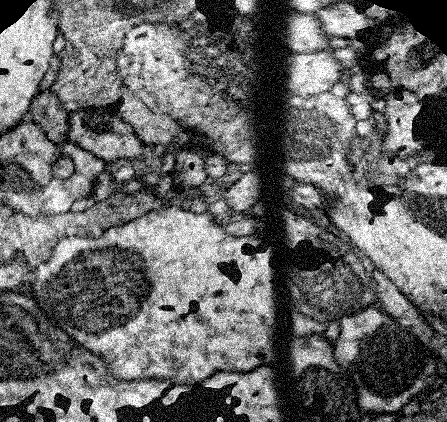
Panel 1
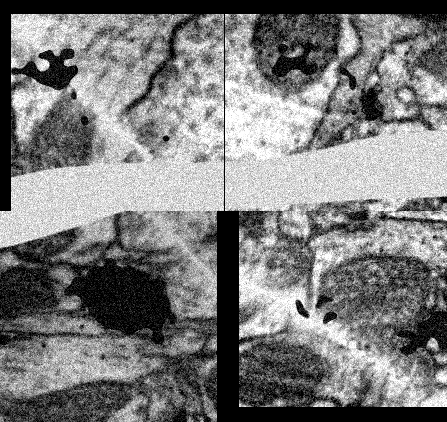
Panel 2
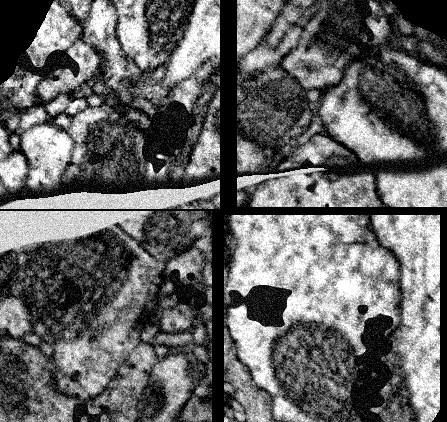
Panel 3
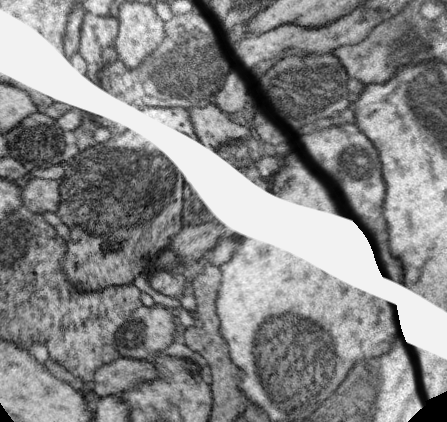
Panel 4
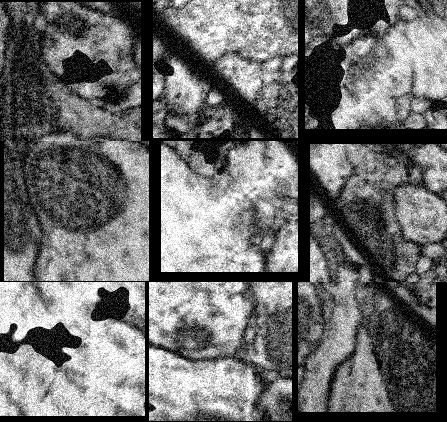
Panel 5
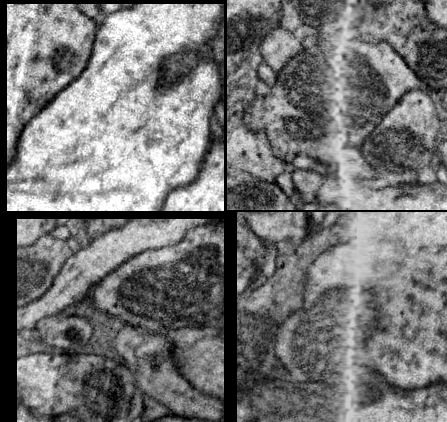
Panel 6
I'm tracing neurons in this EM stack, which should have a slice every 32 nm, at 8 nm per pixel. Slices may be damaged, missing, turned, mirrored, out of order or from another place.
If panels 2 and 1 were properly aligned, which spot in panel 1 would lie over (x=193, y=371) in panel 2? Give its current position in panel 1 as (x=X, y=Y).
(x=330, y=171)

